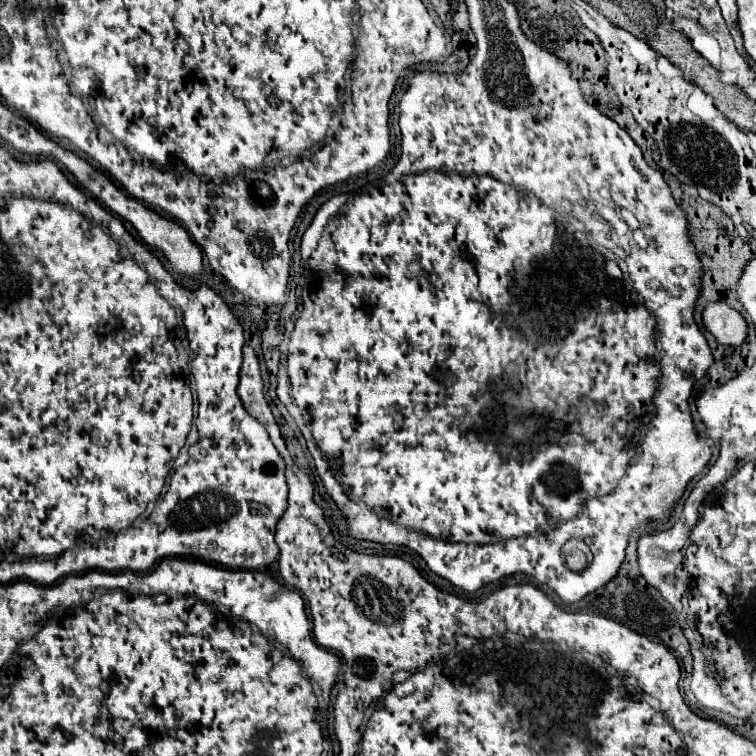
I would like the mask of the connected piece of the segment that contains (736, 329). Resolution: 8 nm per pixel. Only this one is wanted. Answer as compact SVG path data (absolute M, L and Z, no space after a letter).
M710 302L702 312L702 320L706 330L720 344L740 346L748 336L748 324L744 316L724 302Z

